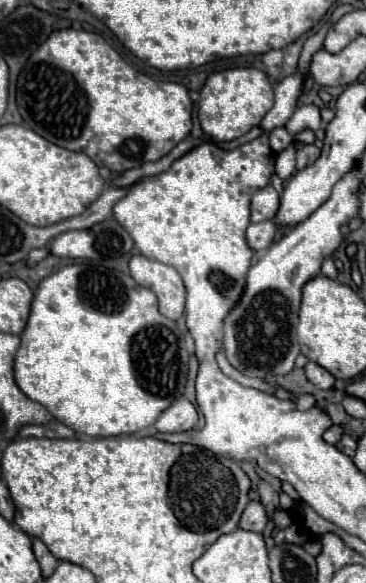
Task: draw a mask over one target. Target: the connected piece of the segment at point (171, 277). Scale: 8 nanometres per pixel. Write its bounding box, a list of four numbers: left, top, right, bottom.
[130,254,186,320]

